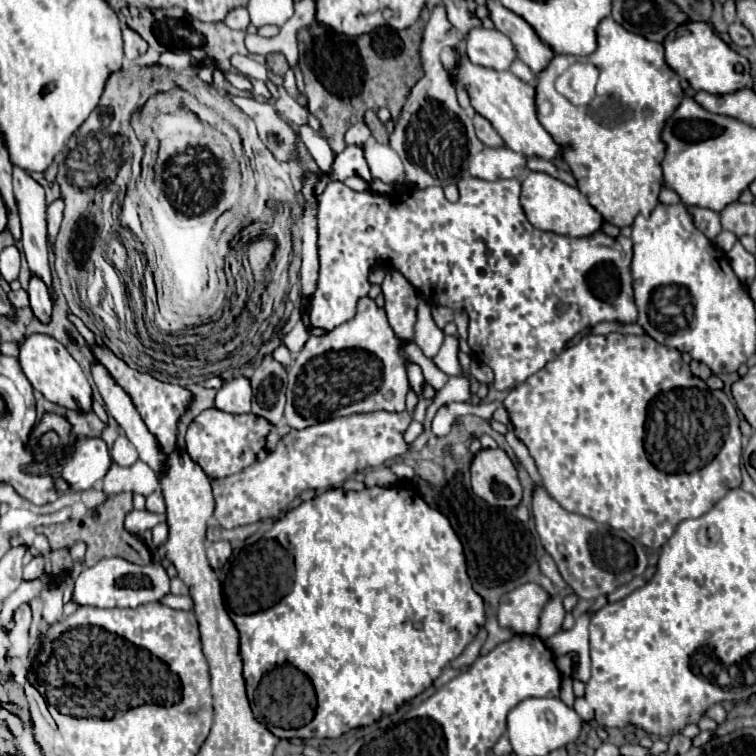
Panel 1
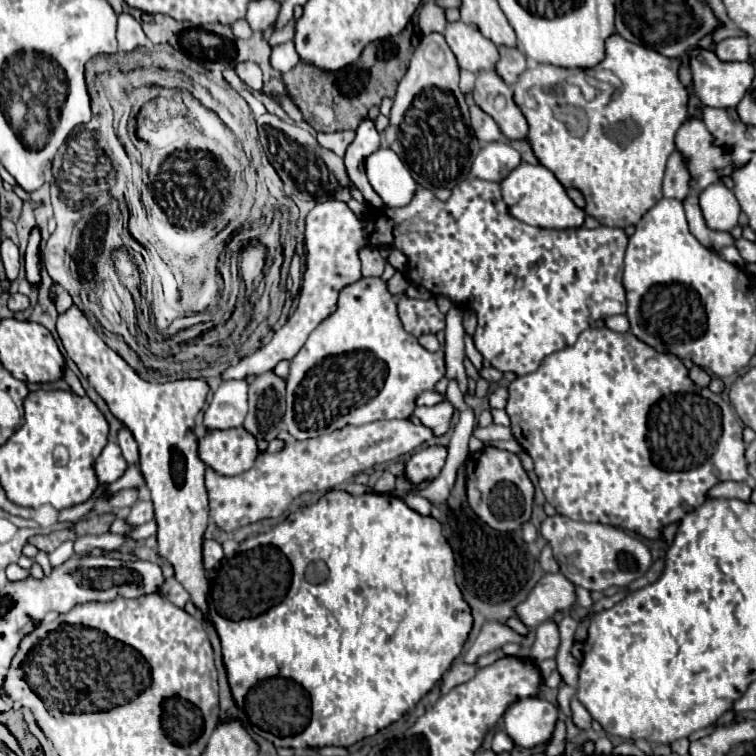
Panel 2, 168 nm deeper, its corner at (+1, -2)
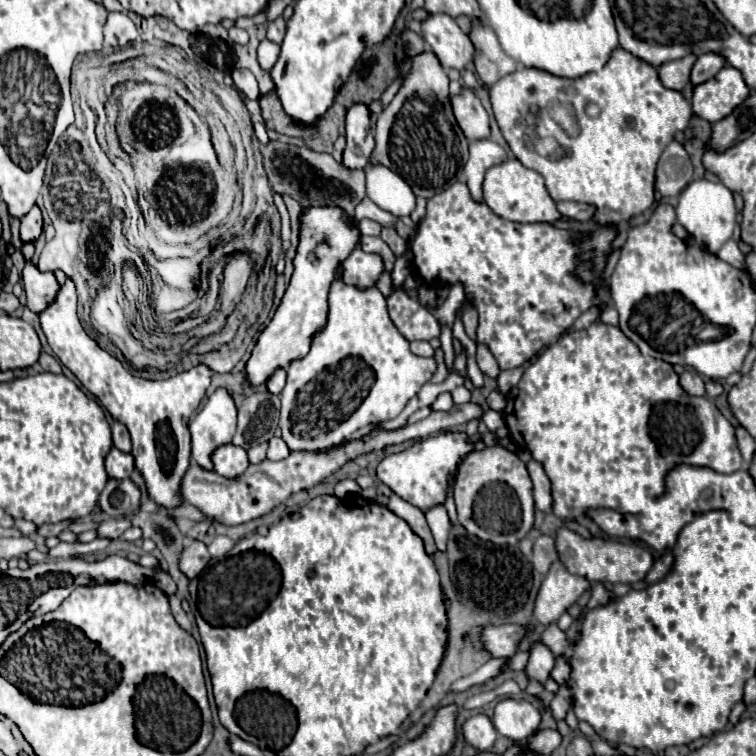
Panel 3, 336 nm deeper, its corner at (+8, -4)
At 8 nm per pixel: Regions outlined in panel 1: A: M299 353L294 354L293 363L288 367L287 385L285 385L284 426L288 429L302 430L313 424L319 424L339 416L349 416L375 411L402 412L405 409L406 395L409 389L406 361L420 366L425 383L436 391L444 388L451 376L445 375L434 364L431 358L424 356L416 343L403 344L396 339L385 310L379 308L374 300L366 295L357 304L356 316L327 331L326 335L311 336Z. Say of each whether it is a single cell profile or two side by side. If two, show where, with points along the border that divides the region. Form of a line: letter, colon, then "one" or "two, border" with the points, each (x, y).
A: one

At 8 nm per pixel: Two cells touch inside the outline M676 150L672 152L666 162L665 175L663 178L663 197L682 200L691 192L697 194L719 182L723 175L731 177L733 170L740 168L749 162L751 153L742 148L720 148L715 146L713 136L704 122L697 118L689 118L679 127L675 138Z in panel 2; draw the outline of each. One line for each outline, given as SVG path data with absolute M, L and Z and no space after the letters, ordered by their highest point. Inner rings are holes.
M694 117L689 118L679 127L676 133L675 145L686 160L689 174L691 174L689 187L695 194L701 192L710 184L719 182L723 175L731 177L733 170L747 164L752 155L742 148L720 148L720 146L715 146L713 136L704 126L704 122Z
M674 150L666 162L662 191L663 197L682 200L690 195L692 189L689 187L691 174L687 167L686 160L679 152Z

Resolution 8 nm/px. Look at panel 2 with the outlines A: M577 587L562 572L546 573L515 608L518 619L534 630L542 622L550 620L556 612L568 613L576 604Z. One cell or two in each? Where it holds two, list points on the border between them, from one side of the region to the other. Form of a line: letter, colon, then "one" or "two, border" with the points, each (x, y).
A: one

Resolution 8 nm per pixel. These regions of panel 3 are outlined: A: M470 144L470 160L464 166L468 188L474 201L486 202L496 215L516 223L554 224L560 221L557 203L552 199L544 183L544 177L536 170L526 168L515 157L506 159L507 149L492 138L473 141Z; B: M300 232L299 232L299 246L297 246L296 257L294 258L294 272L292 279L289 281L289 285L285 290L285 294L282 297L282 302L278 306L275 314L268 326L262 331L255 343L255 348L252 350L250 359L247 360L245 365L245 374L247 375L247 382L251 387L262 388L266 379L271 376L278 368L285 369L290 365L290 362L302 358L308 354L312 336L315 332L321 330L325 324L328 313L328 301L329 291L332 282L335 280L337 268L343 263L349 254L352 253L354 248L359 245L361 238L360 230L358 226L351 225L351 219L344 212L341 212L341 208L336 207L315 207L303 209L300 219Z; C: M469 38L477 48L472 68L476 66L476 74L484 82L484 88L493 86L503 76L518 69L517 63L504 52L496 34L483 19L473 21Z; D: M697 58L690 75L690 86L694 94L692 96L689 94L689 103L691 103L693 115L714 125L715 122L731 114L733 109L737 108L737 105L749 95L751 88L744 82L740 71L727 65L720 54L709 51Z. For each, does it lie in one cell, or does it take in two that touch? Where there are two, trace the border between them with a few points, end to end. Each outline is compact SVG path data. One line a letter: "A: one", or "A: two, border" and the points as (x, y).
A: two, border (506, 160), (492, 165), (485, 172), (482, 183), (483, 200)
B: one
C: one
D: two, border (726, 65), (709, 79), (691, 86)

